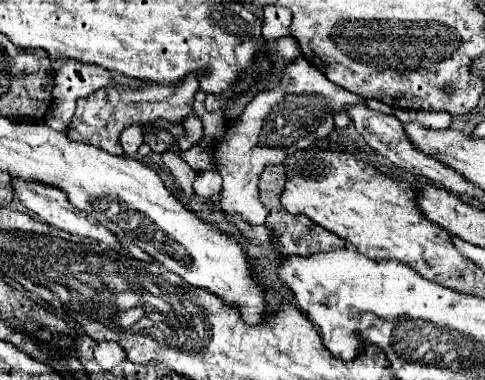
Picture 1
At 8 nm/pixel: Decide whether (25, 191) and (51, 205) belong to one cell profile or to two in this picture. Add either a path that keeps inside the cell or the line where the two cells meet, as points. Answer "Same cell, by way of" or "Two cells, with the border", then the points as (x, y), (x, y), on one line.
Same cell, by way of (38, 200)

